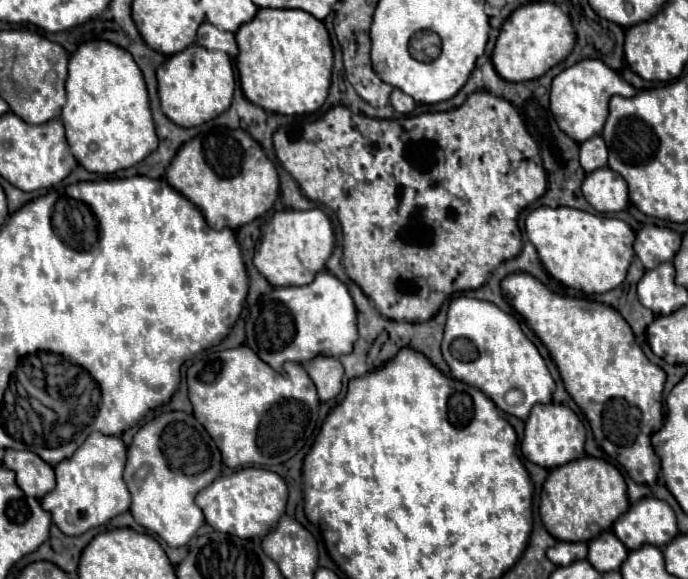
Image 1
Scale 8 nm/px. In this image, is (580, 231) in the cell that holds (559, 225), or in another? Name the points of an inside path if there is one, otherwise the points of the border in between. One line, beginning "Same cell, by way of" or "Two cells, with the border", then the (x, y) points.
Same cell, by way of (570, 225)

